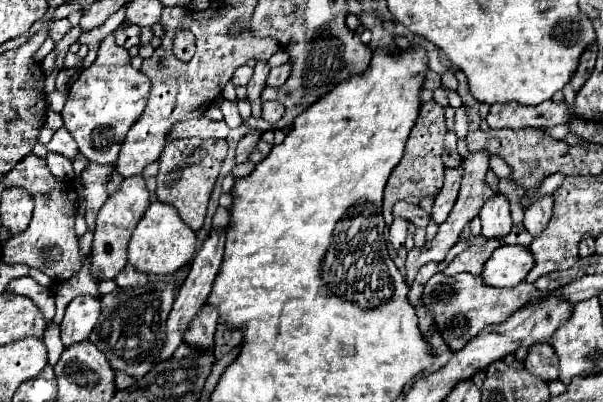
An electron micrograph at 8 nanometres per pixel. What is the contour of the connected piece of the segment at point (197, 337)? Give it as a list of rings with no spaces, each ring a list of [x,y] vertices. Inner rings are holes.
[[[203,306],[201,312],[191,322],[189,330],[185,332],[185,338],[183,338],[185,344],[189,344],[193,348],[203,348],[203,352],[211,354],[215,326],[217,326],[217,310]]]

